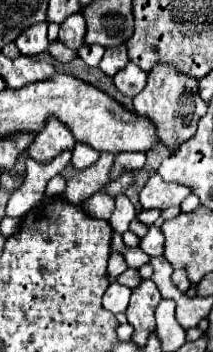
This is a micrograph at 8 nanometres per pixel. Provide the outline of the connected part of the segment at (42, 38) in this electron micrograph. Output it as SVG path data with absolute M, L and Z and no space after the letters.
M46 22L32 24L28 30L24 30L24 32L16 38L16 46L18 46L20 52L26 54L26 56L34 56L34 54L44 52L44 50L48 48Z

